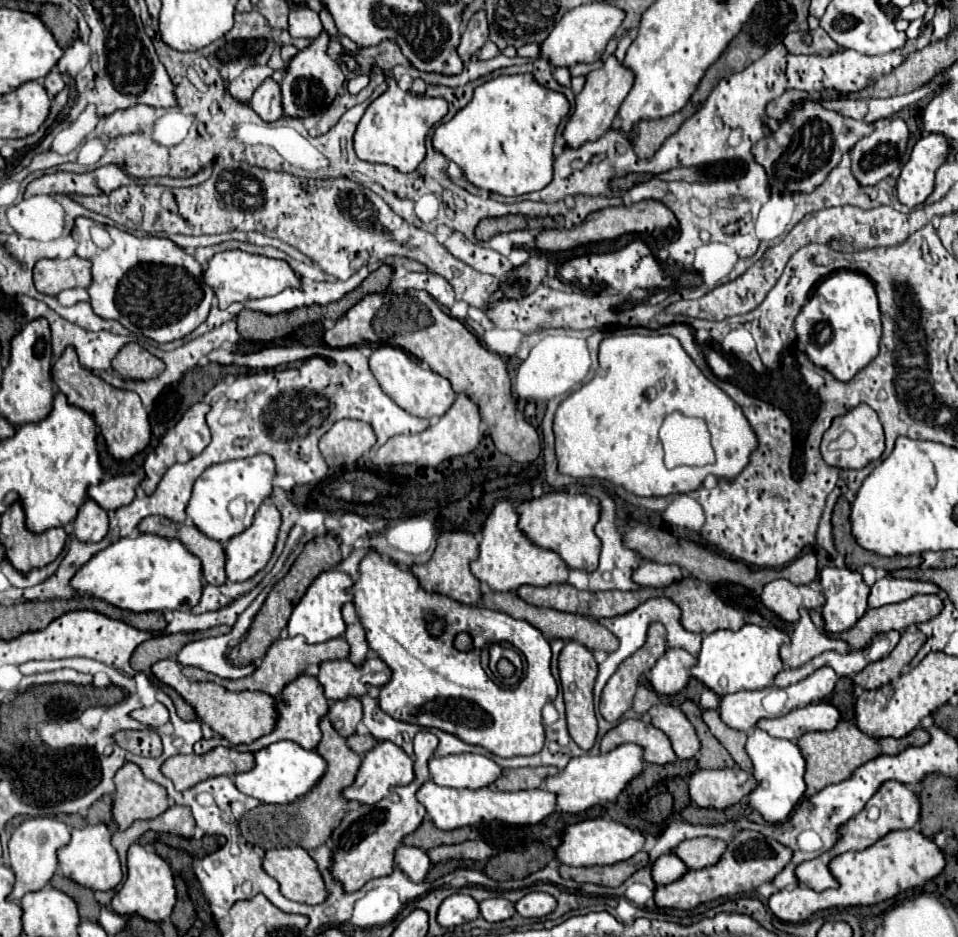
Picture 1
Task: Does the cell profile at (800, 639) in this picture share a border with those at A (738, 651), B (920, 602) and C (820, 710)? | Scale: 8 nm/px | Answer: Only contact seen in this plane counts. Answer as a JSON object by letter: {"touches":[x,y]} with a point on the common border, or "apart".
{"A":{"touches":[779,653]},"B":{"touches":[841,640]},"C":"apart"}

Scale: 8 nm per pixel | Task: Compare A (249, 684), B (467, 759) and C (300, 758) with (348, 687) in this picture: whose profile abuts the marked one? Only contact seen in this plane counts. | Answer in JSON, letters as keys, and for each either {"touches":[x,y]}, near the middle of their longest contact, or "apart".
{"A":{"touches":[334,659]},"B":"apart","C":"apart"}

